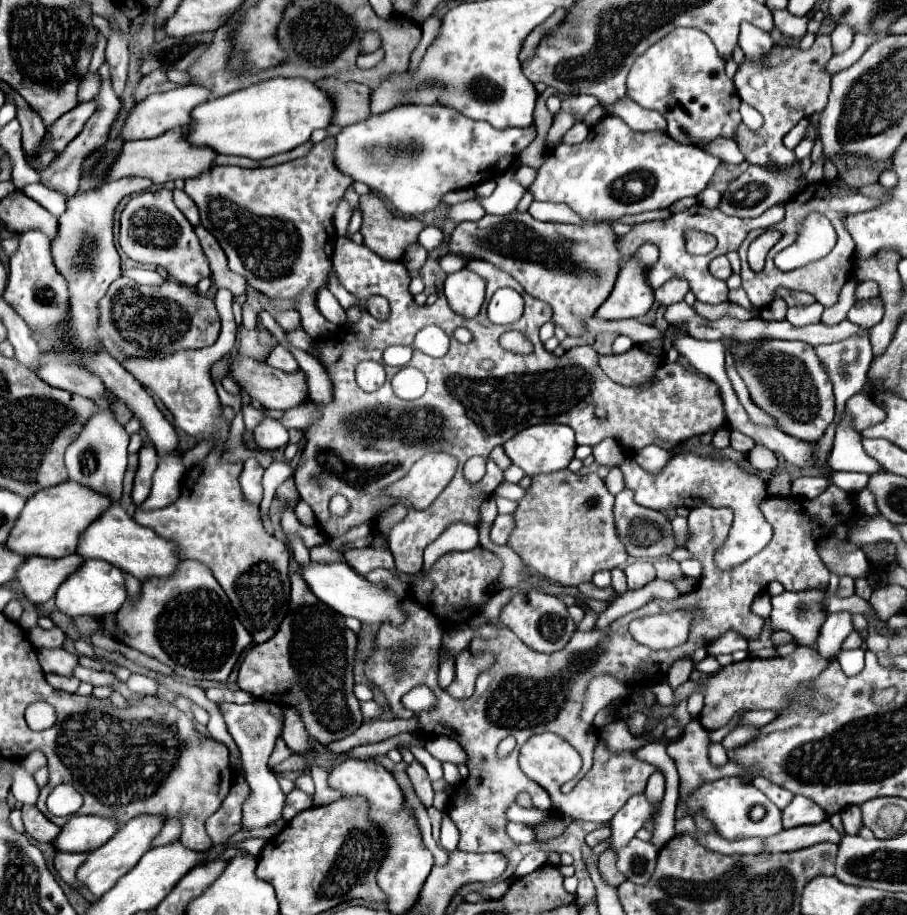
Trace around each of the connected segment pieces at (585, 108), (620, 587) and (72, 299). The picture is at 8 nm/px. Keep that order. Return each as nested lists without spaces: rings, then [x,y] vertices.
[[[581,94],[581,96],[567,96],[563,100],[563,108],[571,108],[571,112],[577,114],[577,120],[583,120],[583,116],[593,108],[597,106],[599,100],[595,96],[587,96],[587,94]]]
[[[613,568],[611,574],[613,574],[613,588],[615,588],[615,592],[619,592],[619,594],[627,592],[627,582],[625,582],[623,570],[621,568]]]
[[[123,178],[89,192],[77,192],[67,198],[67,210],[57,218],[57,234],[51,240],[51,256],[57,272],[65,278],[69,288],[69,318],[67,318],[67,338],[59,348],[51,348],[49,354],[41,352],[37,376],[49,386],[67,390],[71,394],[95,400],[105,394],[105,386],[99,376],[83,368],[83,356],[91,356],[95,348],[101,346],[97,334],[99,320],[99,300],[105,296],[109,284],[121,276],[121,260],[113,244],[113,214],[123,196],[137,194],[151,188],[147,178]]]

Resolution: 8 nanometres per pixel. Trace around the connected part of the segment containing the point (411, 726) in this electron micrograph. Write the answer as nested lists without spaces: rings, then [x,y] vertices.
[[[399,718],[375,720],[375,722],[369,722],[369,724],[363,724],[351,736],[347,736],[343,740],[337,740],[337,742],[331,742],[327,748],[333,750],[333,752],[345,752],[345,750],[349,750],[353,746],[359,746],[359,744],[381,742],[381,740],[387,740],[387,738],[391,738],[395,734],[417,732],[417,730],[419,730],[419,726],[415,724],[415,718],[411,718],[411,720],[399,720]]]

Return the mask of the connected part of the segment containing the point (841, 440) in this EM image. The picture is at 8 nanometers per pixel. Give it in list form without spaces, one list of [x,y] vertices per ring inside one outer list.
[[[843,412],[843,418],[839,421],[835,431],[833,450],[827,460],[829,468],[833,472],[837,470],[849,470],[849,472],[881,472],[881,464],[871,460],[861,446],[861,434],[851,428],[851,422],[847,414]]]

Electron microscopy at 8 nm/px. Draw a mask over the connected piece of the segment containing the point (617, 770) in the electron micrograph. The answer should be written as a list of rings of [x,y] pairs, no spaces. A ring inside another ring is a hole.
[[[599,738],[595,752],[593,752],[593,766],[591,770],[577,782],[577,786],[569,792],[551,792],[551,808],[563,816],[571,816],[577,820],[593,820],[593,822],[609,822],[617,810],[635,794],[645,790],[647,778],[655,772],[661,772],[657,766],[641,762],[635,756],[635,750],[621,750],[613,752],[603,738]]]

